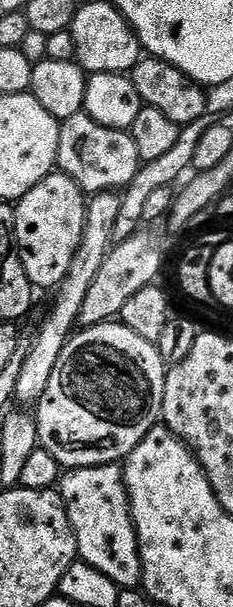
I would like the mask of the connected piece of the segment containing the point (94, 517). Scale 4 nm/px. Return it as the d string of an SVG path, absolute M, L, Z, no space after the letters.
M120 463L100 464L94 468L74 468L66 471L59 481L59 491L73 533L77 539L77 555L85 563L95 566L107 578L111 578L120 589L140 589L143 581L141 578L141 551L137 545L137 531L133 525L133 516L129 513L129 491L125 488L125 473Z

